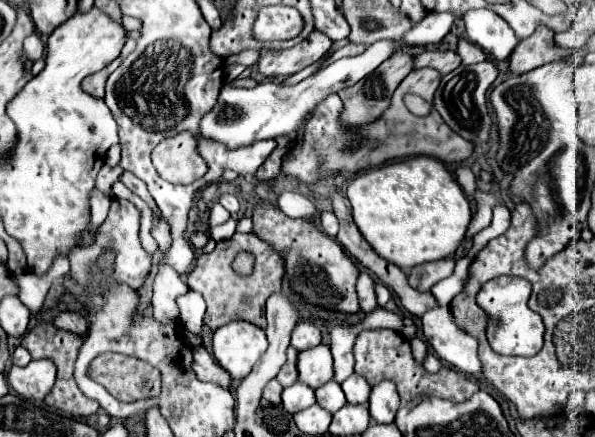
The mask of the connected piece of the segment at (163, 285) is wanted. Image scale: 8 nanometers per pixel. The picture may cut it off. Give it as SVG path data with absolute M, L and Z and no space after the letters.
M161 263L159 271L155 275L155 281L153 281L153 297L151 297L153 317L157 321L179 319L179 307L175 303L175 297L179 297L179 295L183 295L187 291L189 291L187 285L173 271L173 267Z

